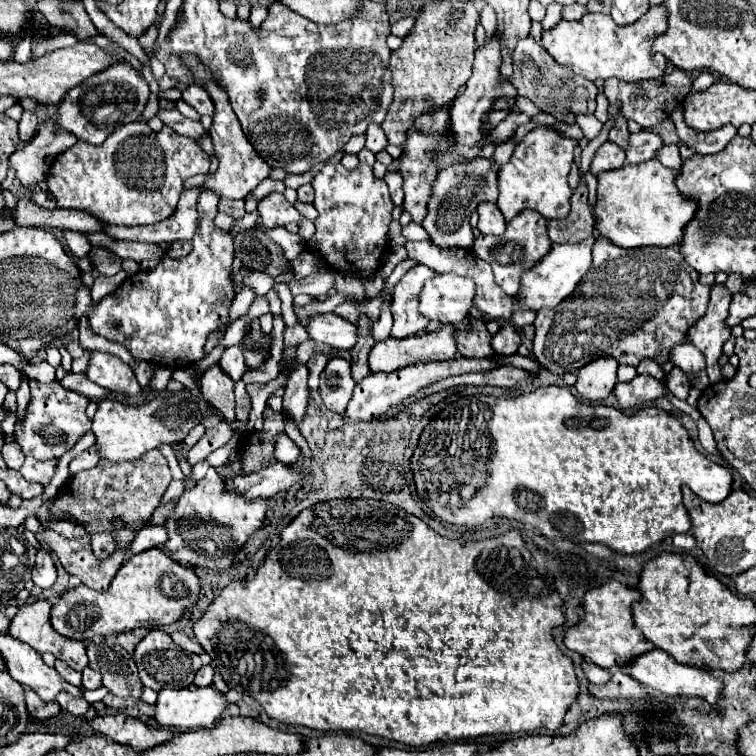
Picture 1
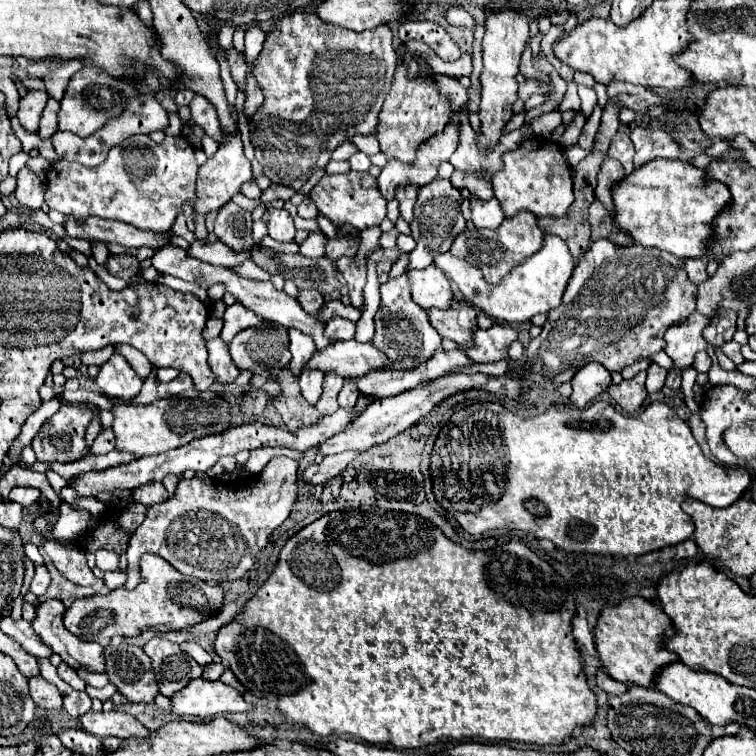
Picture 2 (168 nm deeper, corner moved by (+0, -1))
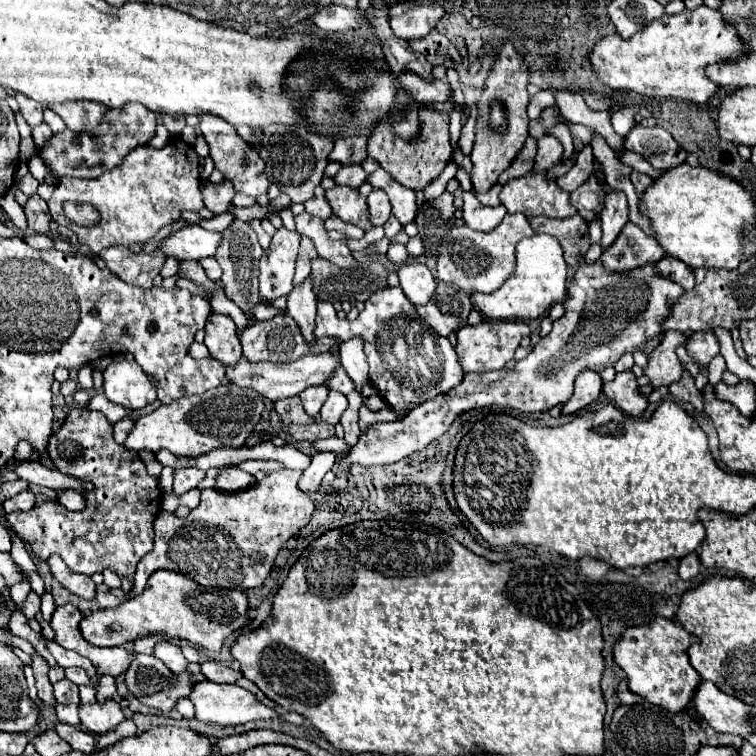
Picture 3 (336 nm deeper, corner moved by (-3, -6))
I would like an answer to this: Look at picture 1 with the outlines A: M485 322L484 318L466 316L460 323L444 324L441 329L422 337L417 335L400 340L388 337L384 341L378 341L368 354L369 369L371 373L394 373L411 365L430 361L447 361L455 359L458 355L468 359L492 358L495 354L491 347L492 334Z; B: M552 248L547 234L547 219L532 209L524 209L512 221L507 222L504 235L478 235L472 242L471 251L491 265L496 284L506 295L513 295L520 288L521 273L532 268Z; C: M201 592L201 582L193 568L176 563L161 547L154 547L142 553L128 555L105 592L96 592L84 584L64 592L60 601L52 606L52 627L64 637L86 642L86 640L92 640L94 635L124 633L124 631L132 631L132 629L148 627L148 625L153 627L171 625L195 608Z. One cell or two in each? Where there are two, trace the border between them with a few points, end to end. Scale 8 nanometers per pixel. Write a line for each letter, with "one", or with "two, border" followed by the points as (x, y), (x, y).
A: two, border (453, 324), (453, 339), (458, 354)
B: one
C: one

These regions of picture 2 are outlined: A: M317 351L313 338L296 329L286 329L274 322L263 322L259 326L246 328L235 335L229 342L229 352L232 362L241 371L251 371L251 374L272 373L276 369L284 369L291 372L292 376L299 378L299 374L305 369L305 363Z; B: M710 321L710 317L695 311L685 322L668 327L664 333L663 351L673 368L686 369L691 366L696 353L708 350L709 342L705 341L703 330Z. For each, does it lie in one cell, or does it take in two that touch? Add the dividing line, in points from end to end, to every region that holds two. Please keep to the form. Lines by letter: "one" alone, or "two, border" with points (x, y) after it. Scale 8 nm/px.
A: two, border (289, 329), (287, 336), (290, 359), (287, 366)
B: one

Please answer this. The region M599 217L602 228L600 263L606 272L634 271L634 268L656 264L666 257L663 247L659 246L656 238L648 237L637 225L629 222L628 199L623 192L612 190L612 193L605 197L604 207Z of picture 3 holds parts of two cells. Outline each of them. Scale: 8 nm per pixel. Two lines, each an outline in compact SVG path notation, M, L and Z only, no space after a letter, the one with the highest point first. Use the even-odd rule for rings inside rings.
M612 190L604 200L603 210L600 212L602 236L600 245L602 250L608 249L617 240L620 231L629 222L629 205L627 196L620 191Z
M627 222L617 240L608 249L602 250L600 263L606 272L629 272L647 264L656 264L663 257L666 257L665 251L659 246L659 242L656 242L656 238L648 237L637 225Z

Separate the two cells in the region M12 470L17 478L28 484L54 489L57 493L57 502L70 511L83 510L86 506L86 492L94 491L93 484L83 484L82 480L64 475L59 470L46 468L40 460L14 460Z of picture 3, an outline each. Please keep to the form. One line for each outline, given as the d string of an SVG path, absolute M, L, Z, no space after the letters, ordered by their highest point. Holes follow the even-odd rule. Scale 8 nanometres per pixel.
M14 460L12 470L17 475L17 478L20 478L28 484L33 483L35 485L48 487L49 489L54 490L72 489L79 491L79 494L84 495L88 491L94 491L93 484L83 484L82 480L64 475L64 473L59 470L51 470L50 468L46 468L40 460Z
M72 489L55 490L57 493L57 502L67 510L70 511L81 511L86 506L86 496L79 494L79 491Z

